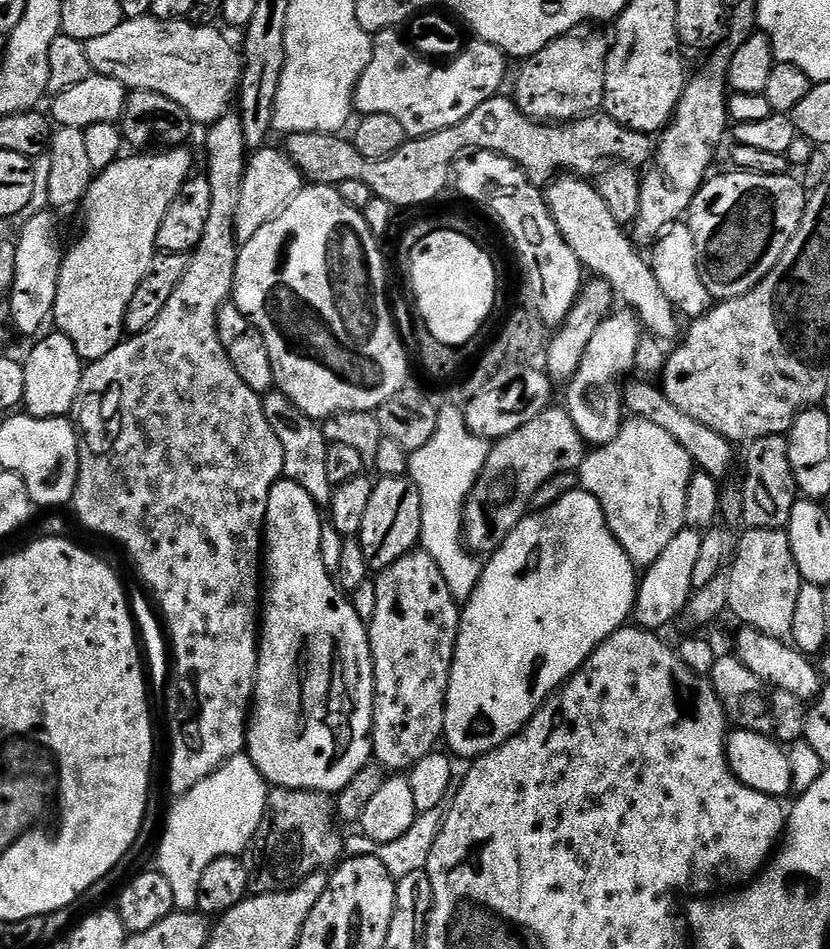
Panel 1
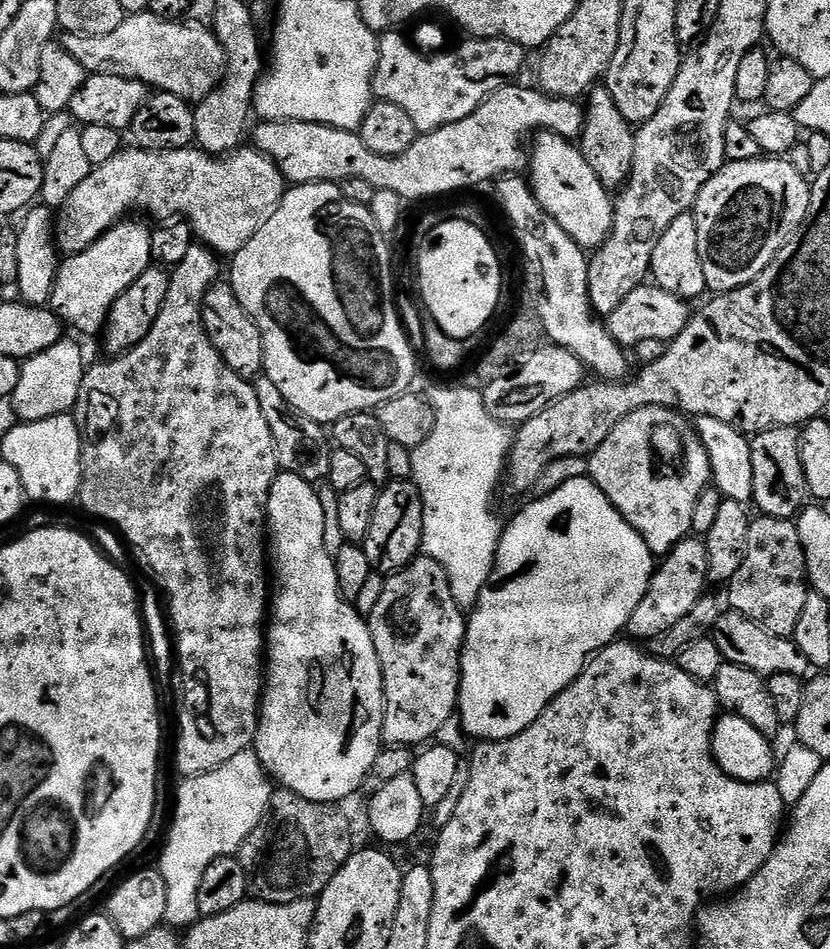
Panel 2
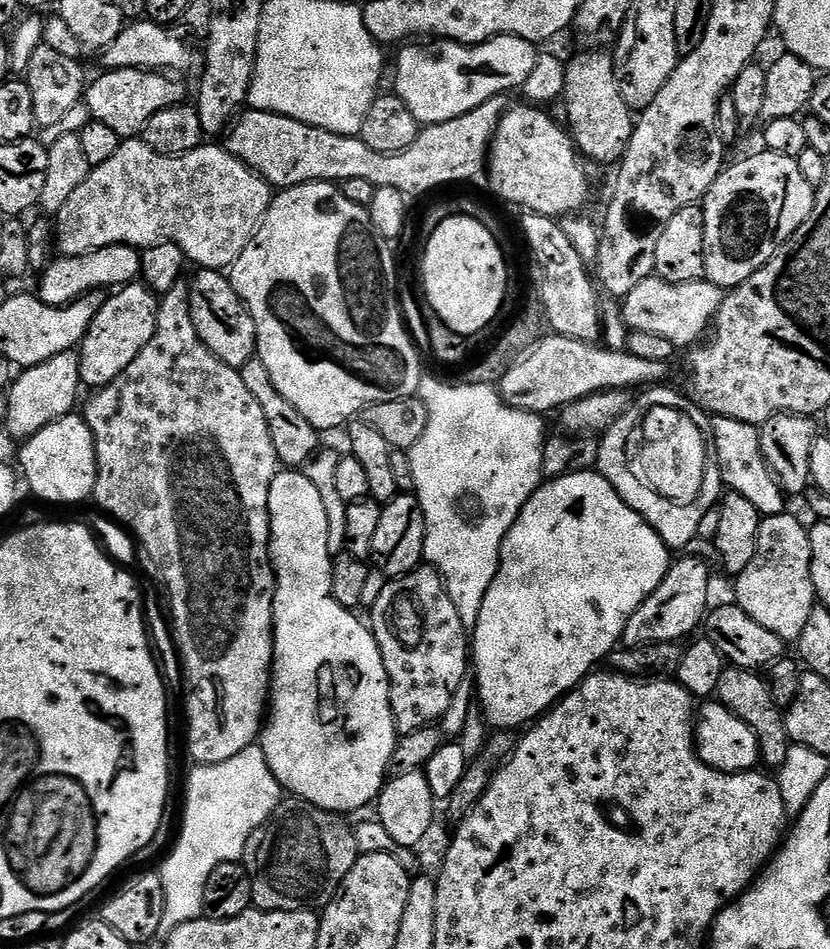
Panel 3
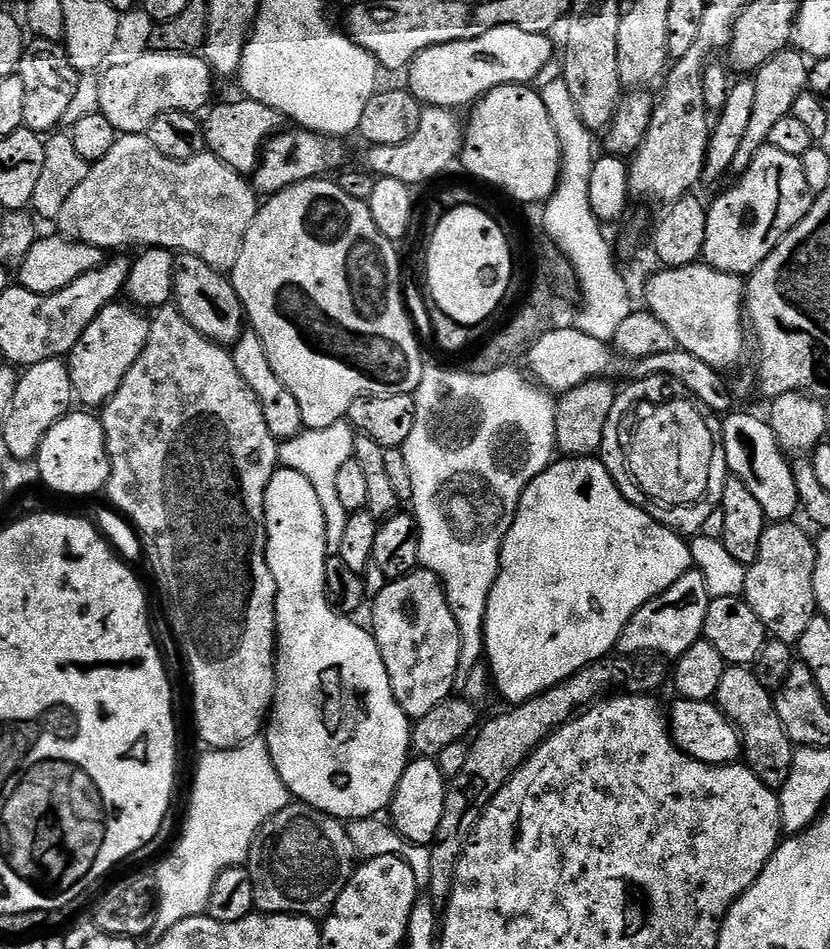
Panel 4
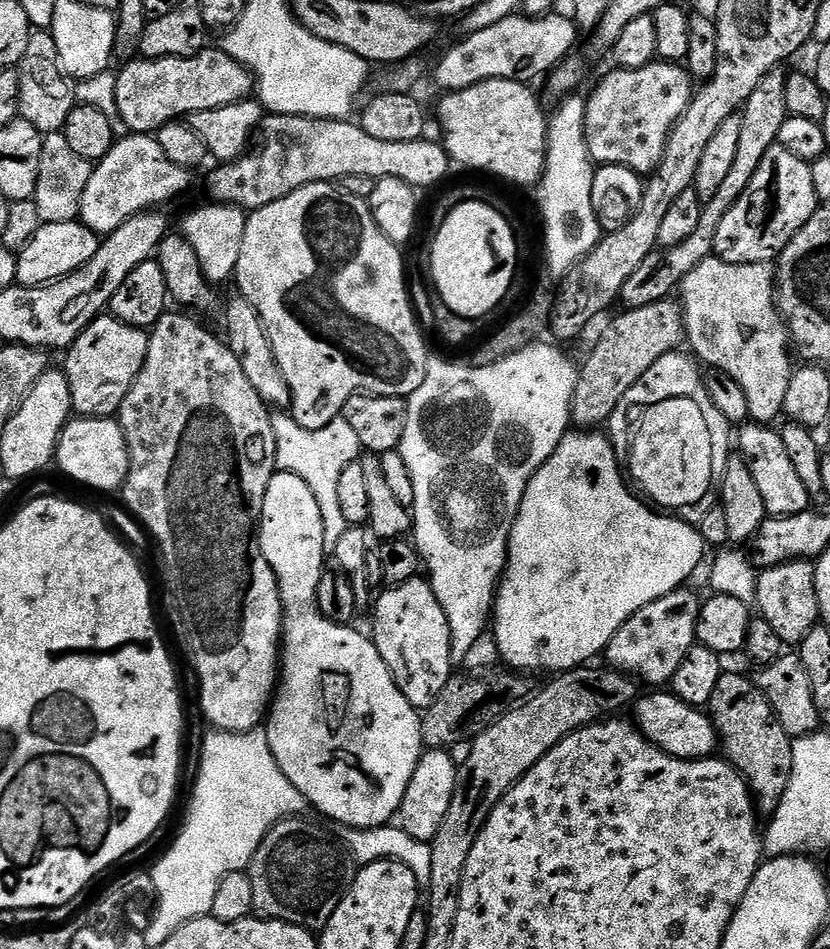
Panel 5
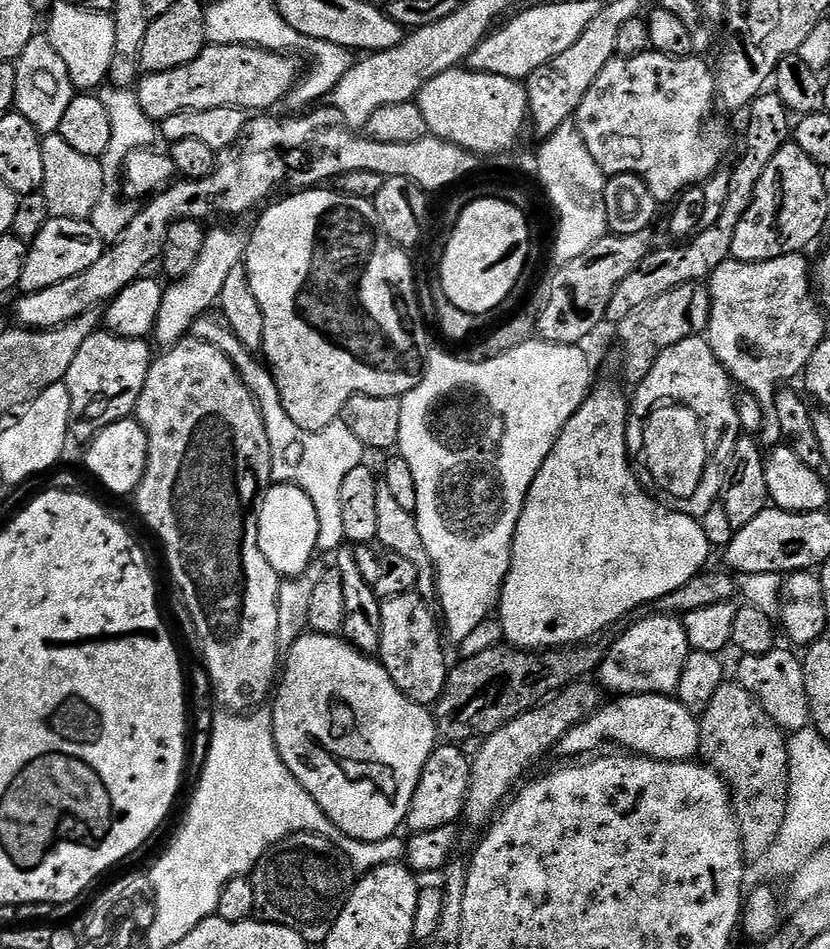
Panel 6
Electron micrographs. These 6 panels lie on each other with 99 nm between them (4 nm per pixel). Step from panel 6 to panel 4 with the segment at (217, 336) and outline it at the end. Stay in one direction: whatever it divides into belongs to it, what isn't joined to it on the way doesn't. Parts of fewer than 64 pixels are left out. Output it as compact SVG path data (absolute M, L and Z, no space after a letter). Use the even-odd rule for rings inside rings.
M331 424L325 428L309 428L299 432L294 438L283 441L278 448L278 460L281 465L306 478L310 486L318 494L318 503L322 506L322 518L326 518L326 538L328 539L329 553L339 553L342 546L342 534L346 530L346 522L350 513L346 506L338 498L337 493L337 475L338 466L342 459L340 453L340 424Z

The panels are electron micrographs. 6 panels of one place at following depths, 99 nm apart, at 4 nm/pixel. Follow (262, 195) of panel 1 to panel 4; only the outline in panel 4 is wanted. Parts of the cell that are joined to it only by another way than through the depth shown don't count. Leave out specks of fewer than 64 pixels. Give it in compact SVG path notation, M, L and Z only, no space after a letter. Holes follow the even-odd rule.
M121 135L110 154L91 165L82 186L66 198L58 232L80 244L124 250L128 228L184 228L179 247L228 274L242 254L242 242L257 207L258 193L249 177L241 176L211 152L206 150L189 160L171 160L154 150L147 135Z

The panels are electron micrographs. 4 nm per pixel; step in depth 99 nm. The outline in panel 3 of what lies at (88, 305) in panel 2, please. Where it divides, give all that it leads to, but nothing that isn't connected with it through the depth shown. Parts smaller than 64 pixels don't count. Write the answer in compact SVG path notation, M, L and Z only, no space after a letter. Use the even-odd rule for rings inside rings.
M115 244L87 252L84 256L60 256L53 259L39 273L38 295L42 302L58 306L74 302L88 292L116 290L125 284L133 283L140 276L141 253L128 244Z

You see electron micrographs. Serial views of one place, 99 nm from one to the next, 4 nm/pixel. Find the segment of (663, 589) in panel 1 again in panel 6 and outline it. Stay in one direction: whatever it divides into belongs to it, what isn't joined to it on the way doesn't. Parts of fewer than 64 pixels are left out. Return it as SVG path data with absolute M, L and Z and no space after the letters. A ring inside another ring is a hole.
M651 614L645 620L632 624L620 637L611 641L608 653L598 669L599 683L616 692L617 697L654 694L666 696L675 693L682 666L690 651L683 619L672 614Z

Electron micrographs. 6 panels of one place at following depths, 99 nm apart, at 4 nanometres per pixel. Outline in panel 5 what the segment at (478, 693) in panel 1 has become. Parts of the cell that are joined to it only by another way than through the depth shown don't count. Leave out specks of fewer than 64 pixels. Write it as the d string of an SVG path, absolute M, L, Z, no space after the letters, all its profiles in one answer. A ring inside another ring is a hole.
M596 430L569 431L554 450L554 454L550 454L548 461L537 470L534 478L530 478L530 482L526 486L526 494L522 498L522 506L518 510L512 533L508 539L508 563L504 565L504 575L500 577L494 605L494 633L500 651L500 659L509 669L520 674L533 674L532 672L559 674L595 661L592 659L599 652L601 655L607 649L610 638L614 638L614 634L618 634L620 627L630 617L638 614L638 610L642 610L642 606L650 606L650 602L675 592L677 588L685 587L689 583L687 580L695 574L696 567L703 562L706 545L700 536L699 527L695 523L681 520L675 515L665 514L663 511L649 506L633 491L630 484L630 489L628 489L627 483L629 484L629 481L620 467L620 460L616 457L612 441L608 439L607 435Z

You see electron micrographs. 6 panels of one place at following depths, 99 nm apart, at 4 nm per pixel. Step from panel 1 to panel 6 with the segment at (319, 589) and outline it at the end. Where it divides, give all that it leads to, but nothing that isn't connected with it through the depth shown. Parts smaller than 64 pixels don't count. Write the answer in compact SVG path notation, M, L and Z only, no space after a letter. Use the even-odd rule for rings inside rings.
M293 484L271 485L272 489L263 493L258 504L258 546L266 554L266 562L282 578L300 578L305 575L312 555L318 552L318 514L314 502ZM301 634L289 652L270 704L272 733L282 762L322 806L330 822L350 838L378 842L395 835L408 817L422 770L438 746L433 713L406 698L379 659L359 652L340 636Z

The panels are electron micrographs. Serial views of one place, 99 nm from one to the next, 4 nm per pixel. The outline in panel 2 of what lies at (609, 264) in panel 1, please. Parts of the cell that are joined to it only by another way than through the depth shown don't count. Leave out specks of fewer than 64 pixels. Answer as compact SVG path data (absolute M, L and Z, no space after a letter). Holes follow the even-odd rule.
M556 132L535 133L530 144L531 172L530 187L542 210L546 210L546 214L550 214L581 248L599 248L612 232L614 200L609 189L598 182L598 174L590 170L579 147Z

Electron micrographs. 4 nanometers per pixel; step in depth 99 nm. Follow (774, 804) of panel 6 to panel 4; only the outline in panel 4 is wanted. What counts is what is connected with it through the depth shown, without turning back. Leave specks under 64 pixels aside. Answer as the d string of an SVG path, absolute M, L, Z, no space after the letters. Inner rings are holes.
M728 666L718 685L715 705L736 725L742 741L742 756L749 768L770 789L778 790L790 778L794 745L778 718L773 693L752 673L748 666Z

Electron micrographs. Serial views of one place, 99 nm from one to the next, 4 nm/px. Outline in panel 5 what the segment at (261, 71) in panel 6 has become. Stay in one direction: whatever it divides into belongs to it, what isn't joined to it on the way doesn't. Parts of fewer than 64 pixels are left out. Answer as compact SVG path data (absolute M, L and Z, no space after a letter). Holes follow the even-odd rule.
M204 47L197 56L191 56L183 60L182 58L162 58L161 60L145 60L143 58L132 58L127 61L128 64L121 71L115 73L117 80L117 114L122 123L125 124L127 131L132 134L155 134L162 126L166 126L175 120L184 120L198 110L214 110L218 106L230 106L239 100L249 99L254 92L254 77L247 68L241 66L234 58L230 58L219 47Z

